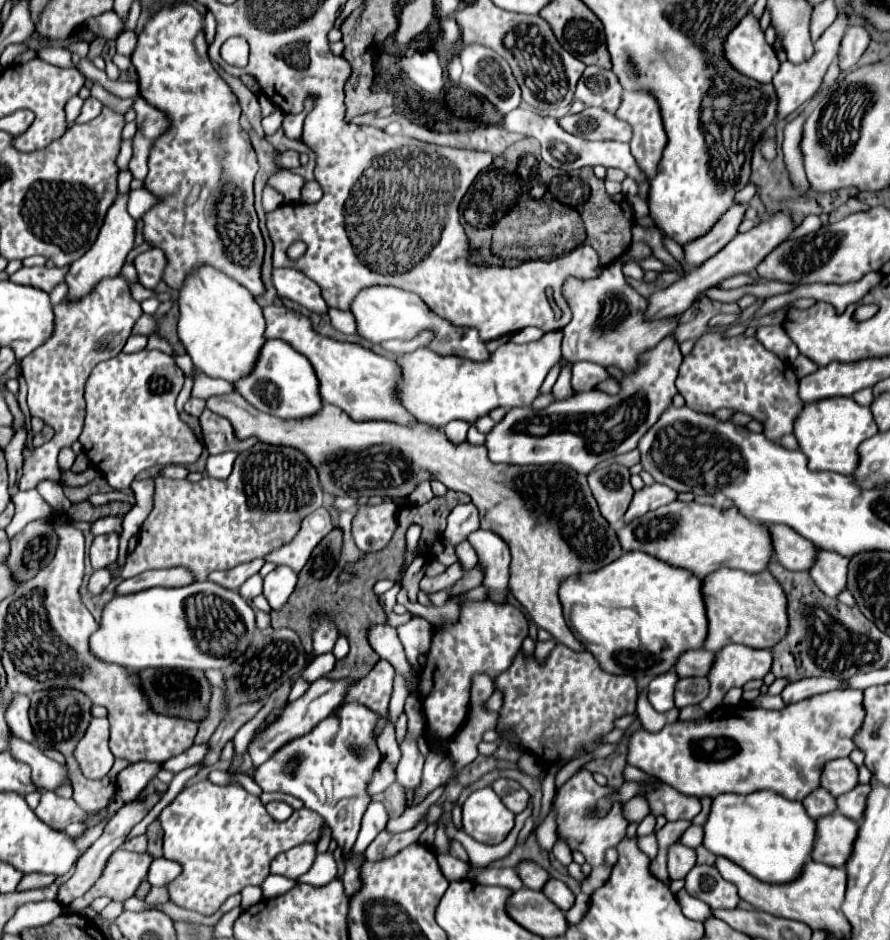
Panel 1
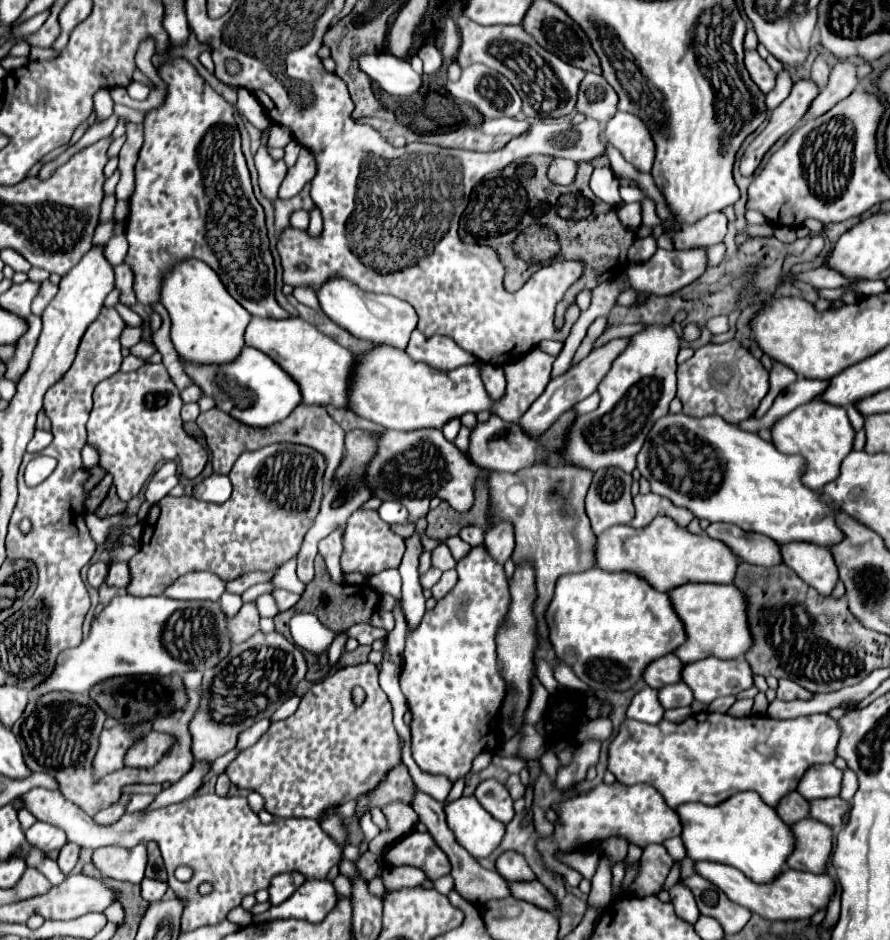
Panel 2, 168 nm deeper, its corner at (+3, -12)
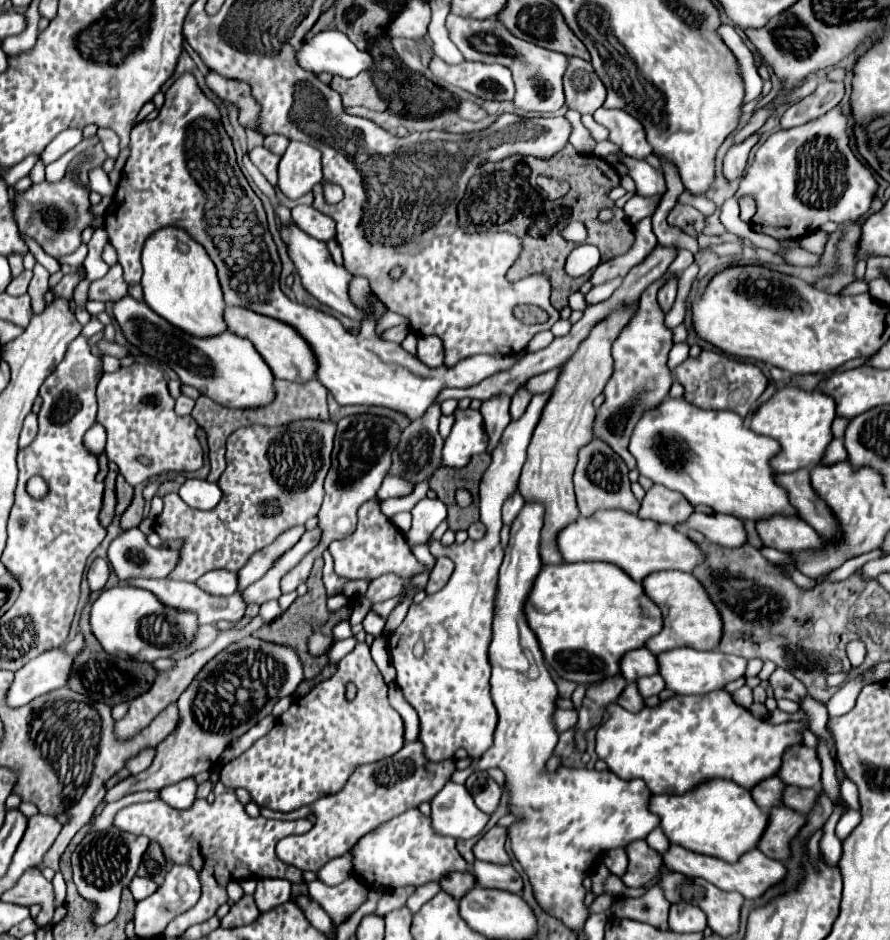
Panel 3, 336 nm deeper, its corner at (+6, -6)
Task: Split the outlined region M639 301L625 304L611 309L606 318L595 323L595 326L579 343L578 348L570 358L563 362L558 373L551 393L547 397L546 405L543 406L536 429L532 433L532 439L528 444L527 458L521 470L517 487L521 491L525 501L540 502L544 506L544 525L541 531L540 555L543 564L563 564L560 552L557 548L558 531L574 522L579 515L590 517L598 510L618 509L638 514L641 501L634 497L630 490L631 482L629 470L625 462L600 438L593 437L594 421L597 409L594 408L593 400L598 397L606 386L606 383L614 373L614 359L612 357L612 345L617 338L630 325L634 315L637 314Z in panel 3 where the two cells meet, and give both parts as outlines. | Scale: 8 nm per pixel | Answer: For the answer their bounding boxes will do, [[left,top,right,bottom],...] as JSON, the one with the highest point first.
[[517,301,639,564],[573,437,641,517]]

